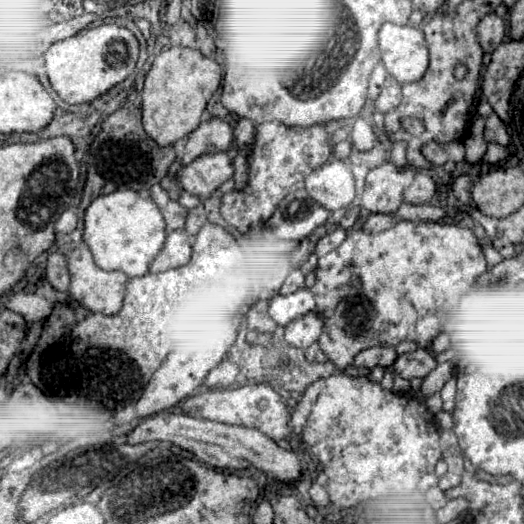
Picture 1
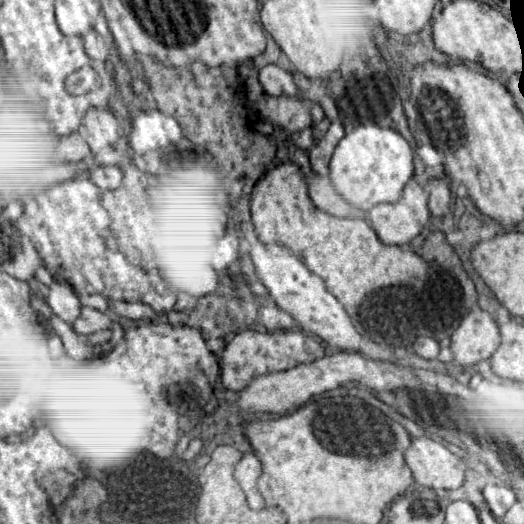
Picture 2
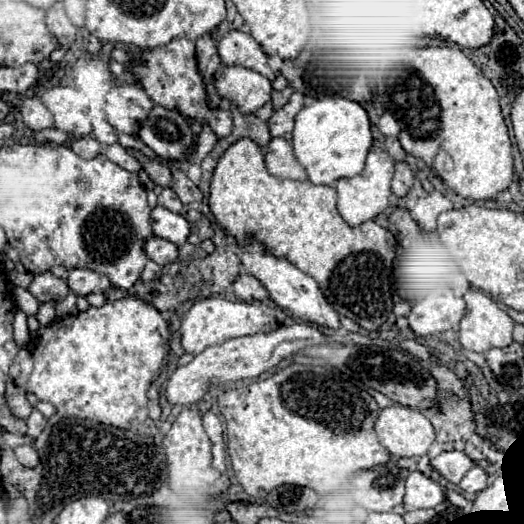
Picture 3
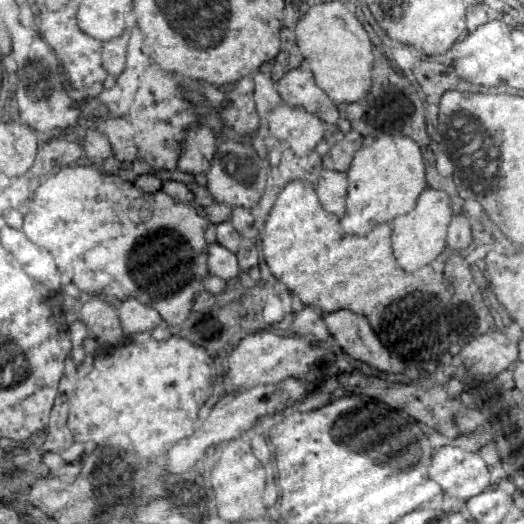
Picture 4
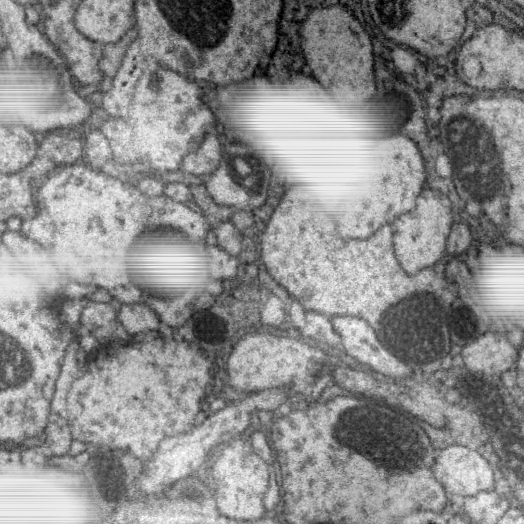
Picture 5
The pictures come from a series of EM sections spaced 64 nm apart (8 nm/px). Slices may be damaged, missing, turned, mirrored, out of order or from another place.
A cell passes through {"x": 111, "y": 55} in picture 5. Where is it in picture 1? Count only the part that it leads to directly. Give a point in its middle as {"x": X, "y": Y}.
{"x": 390, "y": 95}

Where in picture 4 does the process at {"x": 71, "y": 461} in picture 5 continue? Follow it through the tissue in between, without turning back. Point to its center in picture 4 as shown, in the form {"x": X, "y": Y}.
{"x": 58, "y": 467}

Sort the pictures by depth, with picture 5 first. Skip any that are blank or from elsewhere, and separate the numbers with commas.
5, 4, 3, 1, 2

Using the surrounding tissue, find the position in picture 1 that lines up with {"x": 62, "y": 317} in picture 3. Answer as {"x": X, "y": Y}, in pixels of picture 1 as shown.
{"x": 406, "y": 394}

